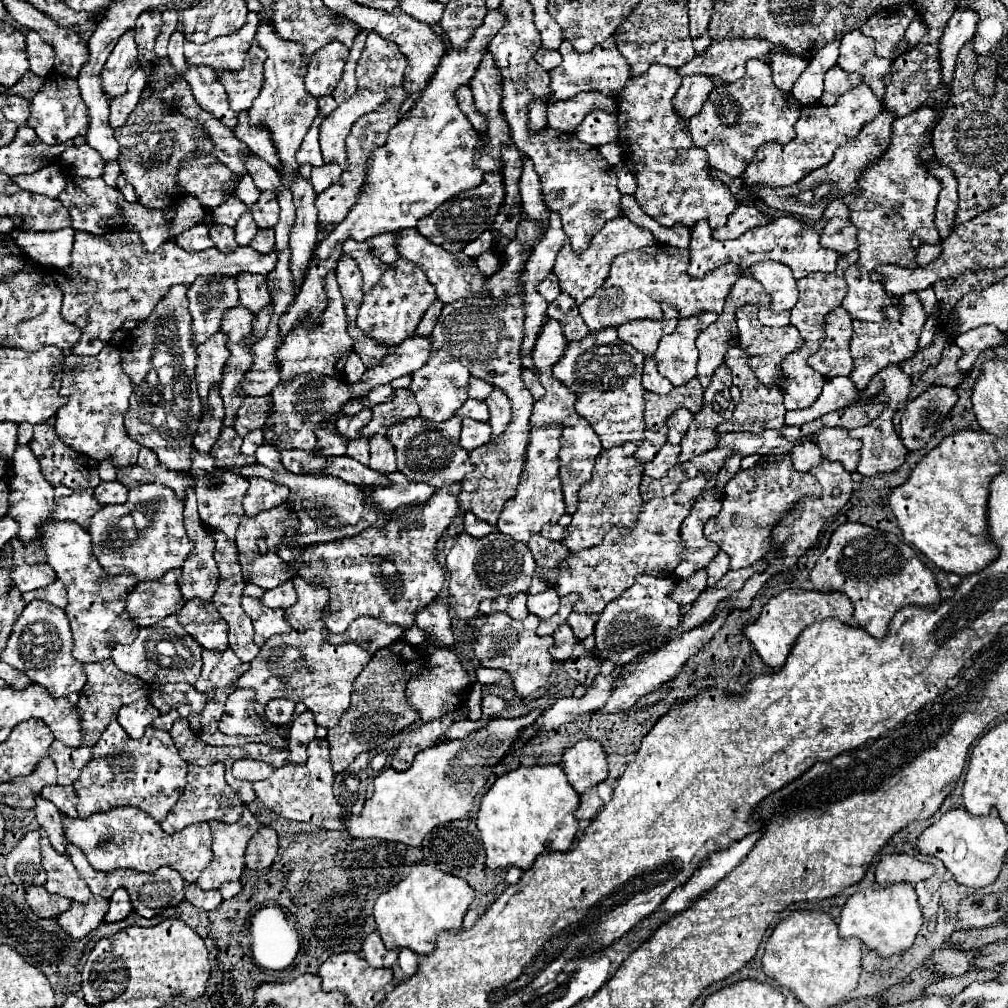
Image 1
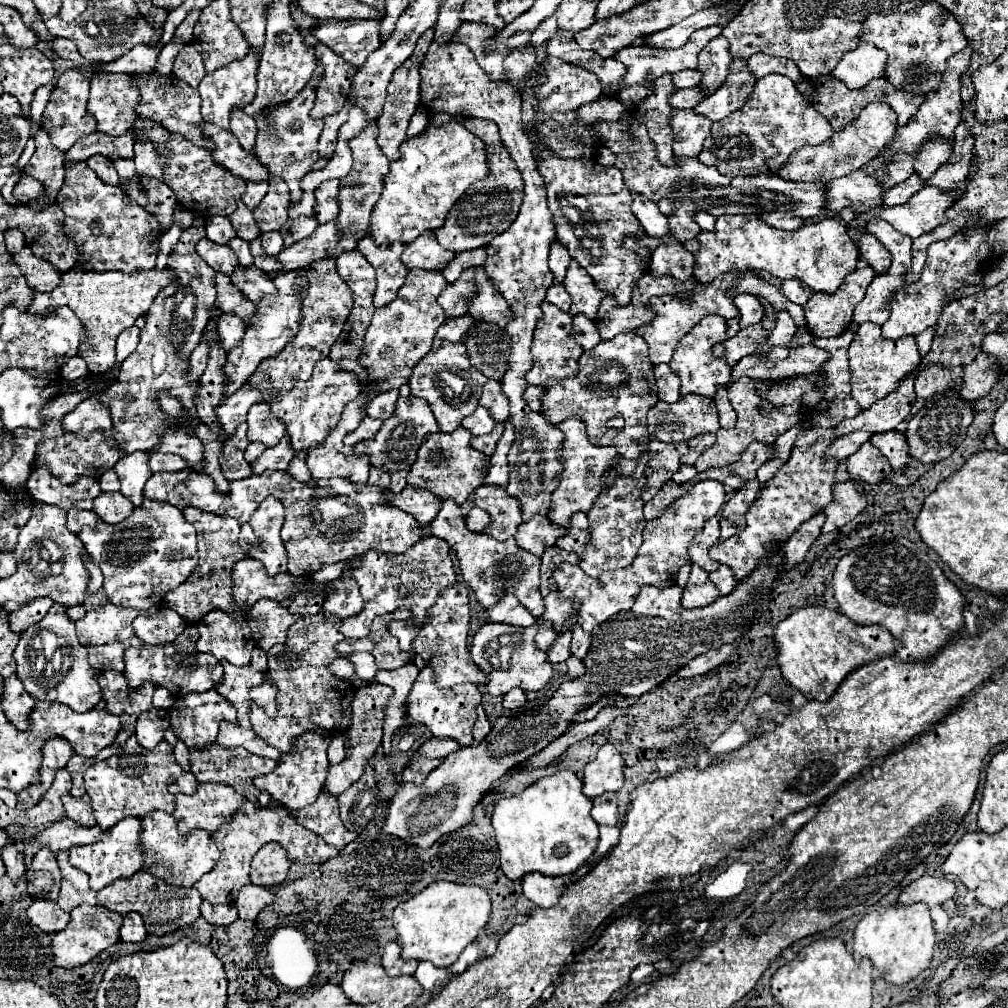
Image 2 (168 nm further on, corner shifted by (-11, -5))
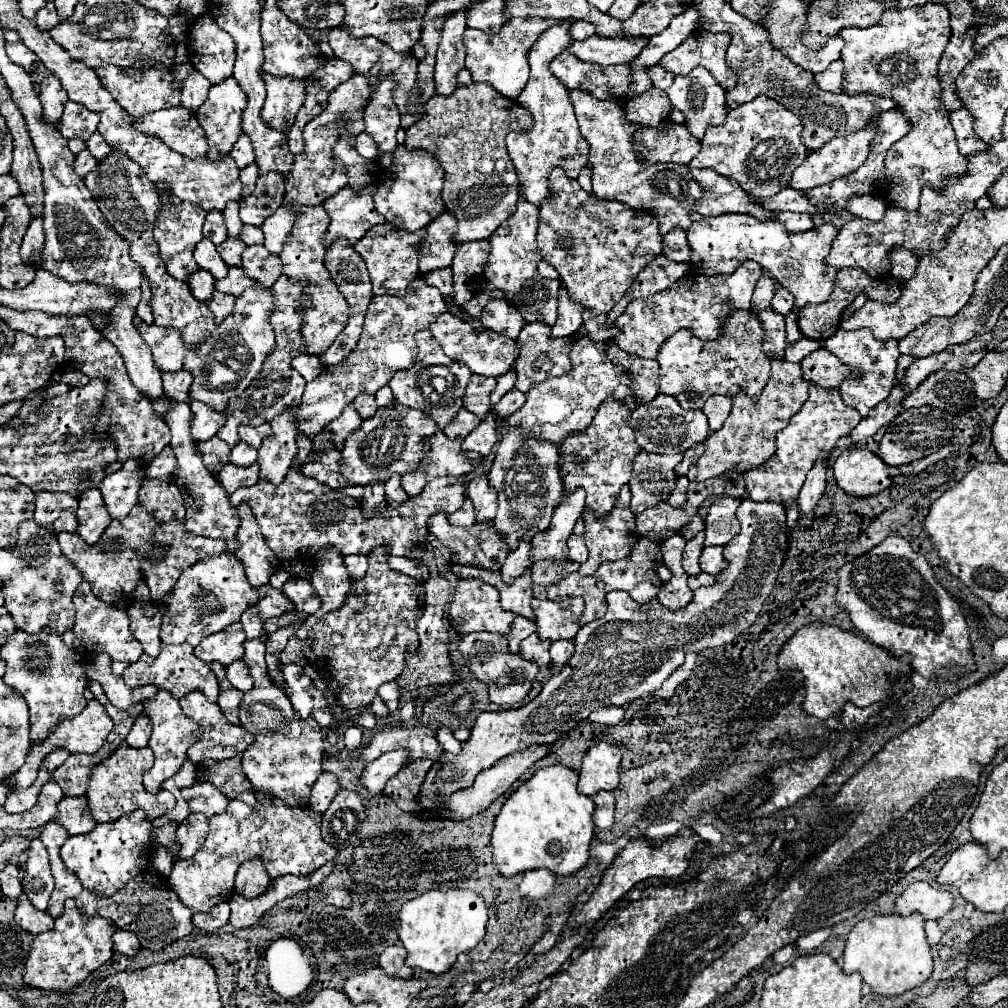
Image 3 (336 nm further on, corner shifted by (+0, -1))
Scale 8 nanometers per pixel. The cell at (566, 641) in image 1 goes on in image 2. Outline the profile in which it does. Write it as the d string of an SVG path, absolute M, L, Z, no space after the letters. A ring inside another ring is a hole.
M570 631L562 633L562 635L556 639L556 643L548 649L548 659L550 659L550 663L562 663L562 661L566 661L566 659L570 657L570 639L572 639L572 633L570 633Z

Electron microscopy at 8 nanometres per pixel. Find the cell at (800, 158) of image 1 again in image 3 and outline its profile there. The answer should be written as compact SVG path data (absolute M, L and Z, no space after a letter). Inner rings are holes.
M867 125L863 131L851 133L847 137L839 137L839 139L831 139L831 143L823 145L819 151L815 151L813 155L809 155L805 159L805 163L801 167L797 167L793 171L791 177L791 187L793 189L811 189L811 187L819 187L823 183L829 183L841 175L847 175L851 171L855 171L857 167L863 165L863 161L869 155L869 143L871 143L871 135L875 135L875 129L871 125Z

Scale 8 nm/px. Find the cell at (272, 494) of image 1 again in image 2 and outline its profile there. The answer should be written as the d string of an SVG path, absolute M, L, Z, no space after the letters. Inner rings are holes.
M264 499L248 521L260 539L260 545L250 551L250 555L266 567L270 575L286 571L286 549L280 539L280 529L284 523L284 505L280 499Z

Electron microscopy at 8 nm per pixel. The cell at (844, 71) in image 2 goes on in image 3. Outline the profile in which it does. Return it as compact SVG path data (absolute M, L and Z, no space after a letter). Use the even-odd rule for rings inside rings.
M835 61L831 63L831 67L827 67L823 73L815 75L815 83L819 89L823 91L831 91L831 93L841 93L841 83L843 83L843 61Z

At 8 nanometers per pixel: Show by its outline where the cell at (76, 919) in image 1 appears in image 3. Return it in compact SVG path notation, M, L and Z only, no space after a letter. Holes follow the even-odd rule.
M69 899L65 903L65 913L55 919L55 927L51 931L39 933L33 943L25 963L23 981L27 987L33 989L47 989L47 991L61 991L71 993L77 985L81 985L95 969L107 963L113 955L113 939L111 935L117 927L103 917L91 917L83 923L83 913L77 911L75 901Z

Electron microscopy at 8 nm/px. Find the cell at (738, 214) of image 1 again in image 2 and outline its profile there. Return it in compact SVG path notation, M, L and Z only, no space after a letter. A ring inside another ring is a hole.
M762 213L758 215L764 223L768 223L770 227L776 227L776 229L784 229L784 231L796 231L798 227L804 225L804 221L796 215L790 215L790 213Z

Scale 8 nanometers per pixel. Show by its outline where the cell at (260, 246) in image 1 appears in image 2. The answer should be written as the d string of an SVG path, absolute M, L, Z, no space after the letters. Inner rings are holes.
M270 231L270 233L262 233L262 247L268 255L276 255L282 247L284 247L284 239L280 231Z

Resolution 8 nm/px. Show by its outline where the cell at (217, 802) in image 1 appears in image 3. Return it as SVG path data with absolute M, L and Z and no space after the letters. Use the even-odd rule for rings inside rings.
M195 781L193 787L181 789L181 795L185 797L193 813L205 813L207 817L223 813L229 803L227 797L217 787L211 787L211 783L203 781Z

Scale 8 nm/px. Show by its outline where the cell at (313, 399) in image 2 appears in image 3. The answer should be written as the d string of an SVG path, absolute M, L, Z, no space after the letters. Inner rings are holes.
M297 409L285 411L283 415L279 415L279 419L273 419L273 437L263 439L263 445L259 447L259 479L269 481L273 485L283 483L291 461L297 455L295 439L301 435L301 431L295 427L295 413Z

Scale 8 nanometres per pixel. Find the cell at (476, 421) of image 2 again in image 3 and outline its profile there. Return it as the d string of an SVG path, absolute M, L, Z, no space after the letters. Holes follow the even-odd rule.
M465 407L457 411L455 419L451 419L451 423L443 429L443 433L453 439L453 437L467 437L475 427L479 425L479 419L475 415L471 415Z

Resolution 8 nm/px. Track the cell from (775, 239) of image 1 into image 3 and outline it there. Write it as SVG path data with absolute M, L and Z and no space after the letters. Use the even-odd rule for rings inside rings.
M727 213L719 217L705 217L701 221L695 221L687 229L687 241L691 245L691 267L699 275L731 275L743 261L753 259L757 261L765 271L769 271L771 279L777 281L781 287L785 287L795 297L795 309L801 309L807 303L823 303L833 287L833 279L837 271L831 271L831 267L825 265L825 257L829 255L831 241L835 239L837 229L831 223L823 223L821 227L815 227L805 233L793 233L787 231L783 223L777 219L755 219L751 215L739 215L739 213Z

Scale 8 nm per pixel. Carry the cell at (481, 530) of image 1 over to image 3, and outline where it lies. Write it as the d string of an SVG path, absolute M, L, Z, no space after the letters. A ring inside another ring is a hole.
M469 499L449 517L449 523L457 527L471 527L475 523L475 509L471 507Z

